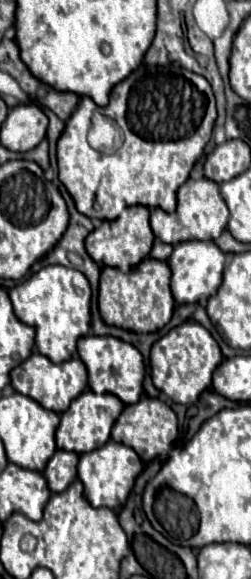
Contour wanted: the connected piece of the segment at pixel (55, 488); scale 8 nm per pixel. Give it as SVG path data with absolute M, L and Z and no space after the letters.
M58 449L52 459L48 461L44 469L44 477L48 481L48 487L52 493L64 491L74 479L76 479L76 465L78 465L78 455L70 451Z

